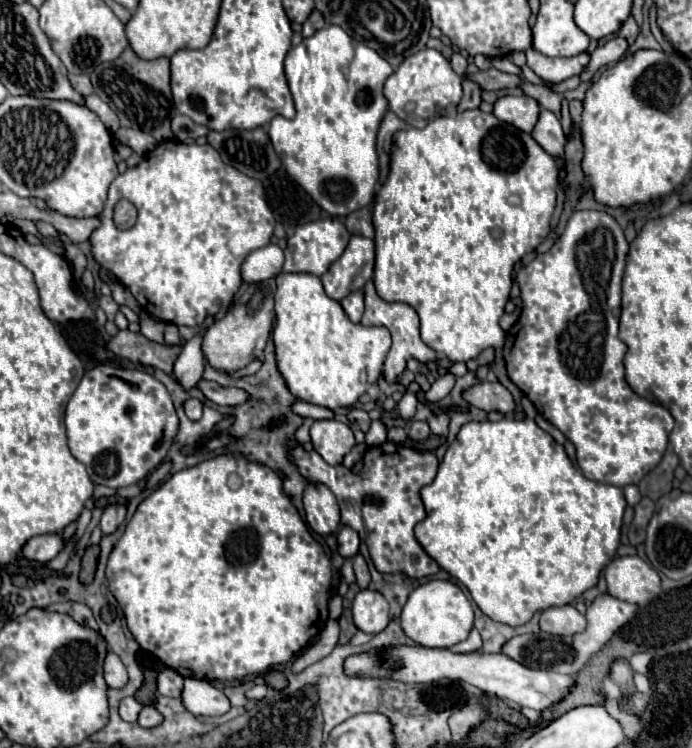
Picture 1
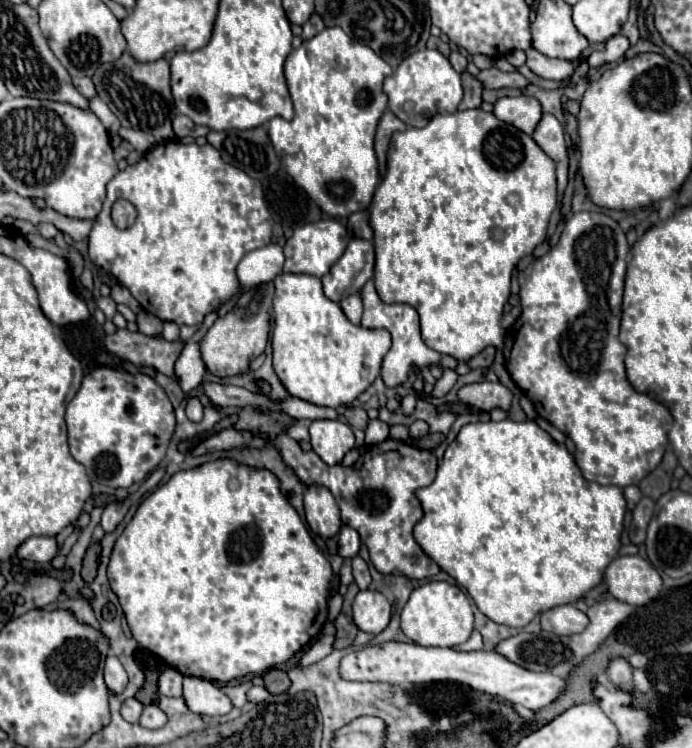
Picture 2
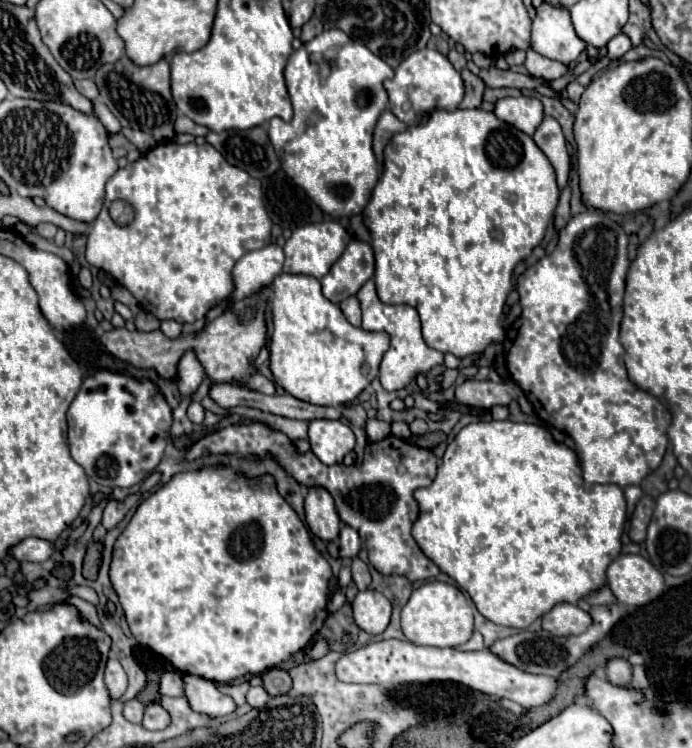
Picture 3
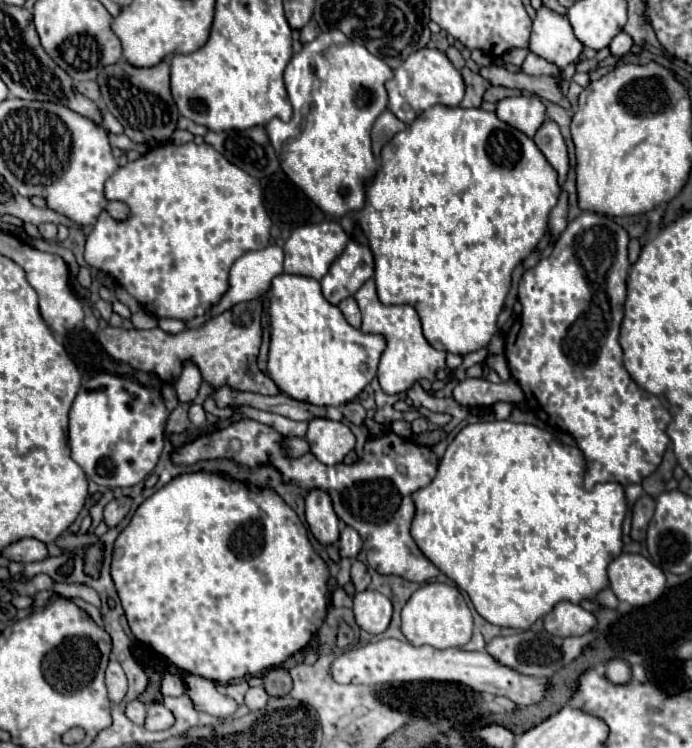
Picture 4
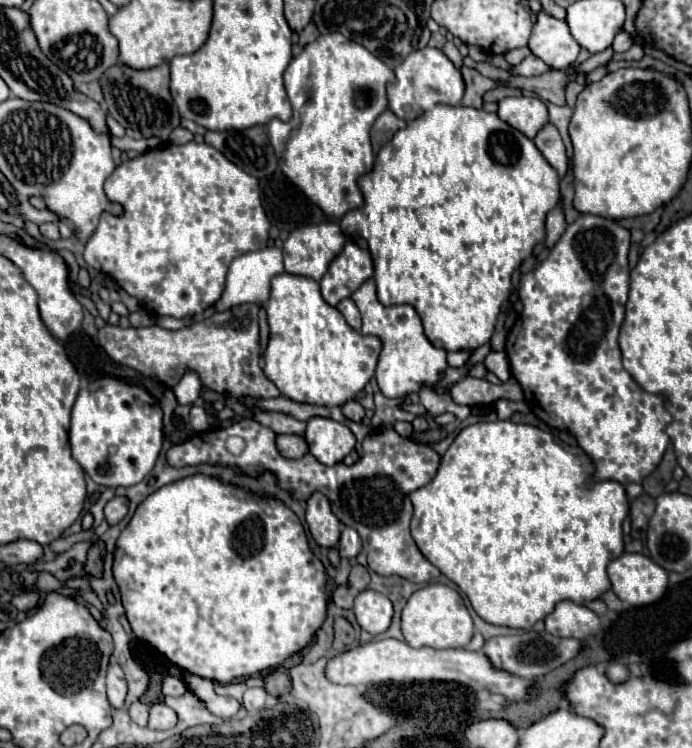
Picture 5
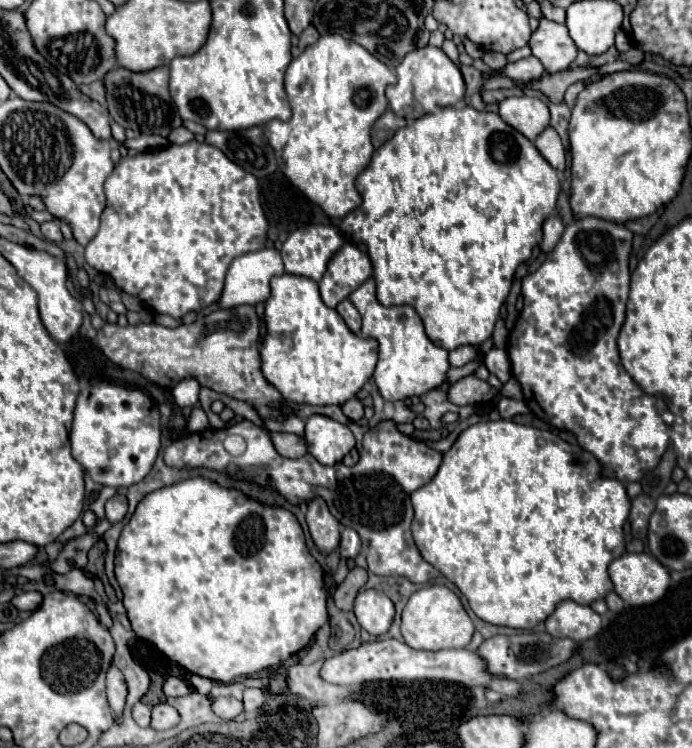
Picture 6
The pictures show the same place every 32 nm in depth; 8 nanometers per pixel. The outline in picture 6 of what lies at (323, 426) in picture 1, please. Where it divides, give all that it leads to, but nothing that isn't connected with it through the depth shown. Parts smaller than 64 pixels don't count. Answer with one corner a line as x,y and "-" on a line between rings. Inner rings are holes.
320,414
306,420
304,438
308,442
308,452
326,466
340,462
356,444
348,426

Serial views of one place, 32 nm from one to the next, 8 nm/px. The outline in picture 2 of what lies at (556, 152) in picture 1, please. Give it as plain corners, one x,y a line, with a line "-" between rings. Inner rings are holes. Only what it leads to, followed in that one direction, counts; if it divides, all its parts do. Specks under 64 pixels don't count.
544,112
532,138
556,162
558,201
548,226
547,238
550,239
560,223
562,197
568,185
568,152
564,144
564,128
552,114

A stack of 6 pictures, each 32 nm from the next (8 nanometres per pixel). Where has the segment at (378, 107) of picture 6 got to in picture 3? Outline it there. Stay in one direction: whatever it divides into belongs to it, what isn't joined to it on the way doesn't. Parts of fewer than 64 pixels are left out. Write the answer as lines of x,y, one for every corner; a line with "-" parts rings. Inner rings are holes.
338,28
324,30
312,42
304,42
302,48
292,52
288,58
284,76
292,100
293,117
290,122
272,118
268,124
268,136
280,156
284,172
294,180
294,184
308,192
322,212
334,218
362,212
370,200
372,188
376,186
378,164
372,152
372,132
388,104
388,94
382,82
392,74
392,68
382,58
372,54
366,46
356,44

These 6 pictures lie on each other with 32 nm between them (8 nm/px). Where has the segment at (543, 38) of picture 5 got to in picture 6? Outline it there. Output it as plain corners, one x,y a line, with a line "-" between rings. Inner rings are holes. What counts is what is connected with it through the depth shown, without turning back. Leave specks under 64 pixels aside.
544,16
538,22
538,28
532,32
530,48
532,54
544,64
546,72
568,70
578,54
574,40
568,36
566,24
558,24

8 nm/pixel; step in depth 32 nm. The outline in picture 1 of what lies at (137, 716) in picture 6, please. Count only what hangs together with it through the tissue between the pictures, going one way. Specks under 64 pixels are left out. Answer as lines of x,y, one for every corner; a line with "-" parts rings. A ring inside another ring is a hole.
124,698
120,700
120,718
126,722
136,722
138,712
142,710
142,706
134,700
134,698

